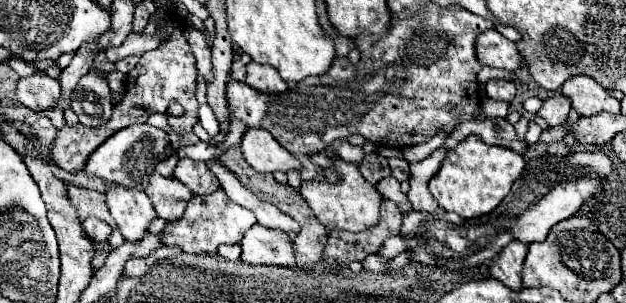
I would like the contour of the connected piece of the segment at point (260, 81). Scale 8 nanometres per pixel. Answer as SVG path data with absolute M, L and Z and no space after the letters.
M250 62L248 66L248 76L246 76L246 84L252 86L258 92L266 92L266 94L280 94L286 92L286 82L278 76L278 72L272 66L264 66L258 62Z

